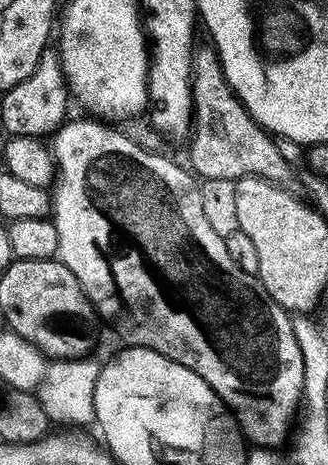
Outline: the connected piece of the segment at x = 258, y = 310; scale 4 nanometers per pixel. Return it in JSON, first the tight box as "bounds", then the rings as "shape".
{"bounds":[52,117,304,448],"shape":[[[90,117],[85,118],[78,119],[75,123],[73,121],[63,123],[52,136],[56,168],[56,182],[52,187],[52,218],[58,238],[57,258],[65,267],[72,269],[76,281],[80,281],[95,311],[105,322],[107,319],[127,339],[125,342],[129,346],[147,347],[192,369],[218,394],[234,422],[237,423],[238,430],[255,448],[281,448],[291,438],[292,428],[295,426],[296,416],[299,414],[300,404],[304,399],[304,357],[301,356],[300,345],[297,344],[291,316],[264,290],[255,276],[244,273],[244,269],[240,269],[240,265],[236,265],[236,261],[228,257],[225,239],[222,239],[208,225],[207,218],[204,217],[199,180],[183,164],[182,168],[180,164],[173,163],[166,155],[145,151],[140,144],[133,143],[124,132],[109,131],[106,128],[109,126],[105,122],[95,121]]]}

